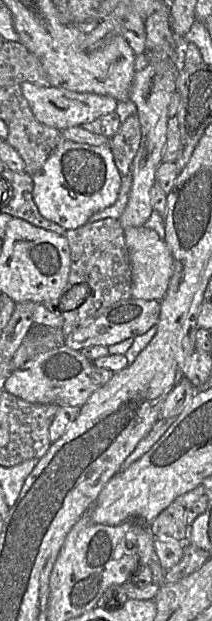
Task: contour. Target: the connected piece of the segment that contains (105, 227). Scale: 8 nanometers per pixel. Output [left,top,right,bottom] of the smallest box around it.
[44,218,132,336]

